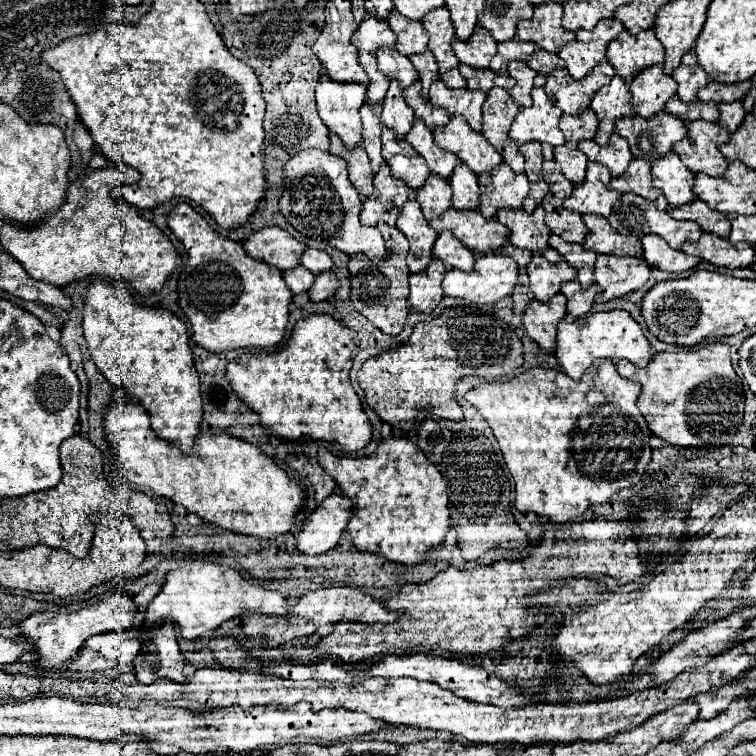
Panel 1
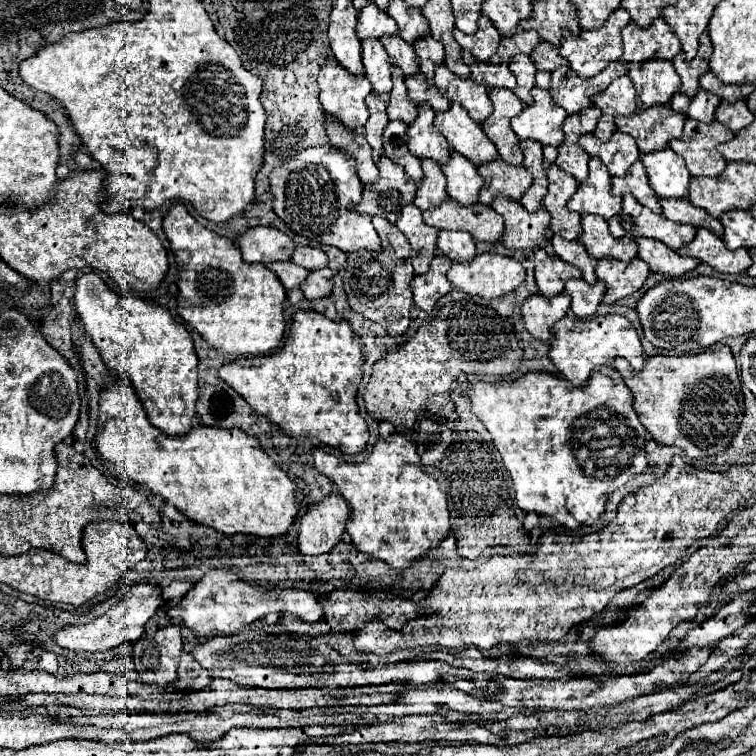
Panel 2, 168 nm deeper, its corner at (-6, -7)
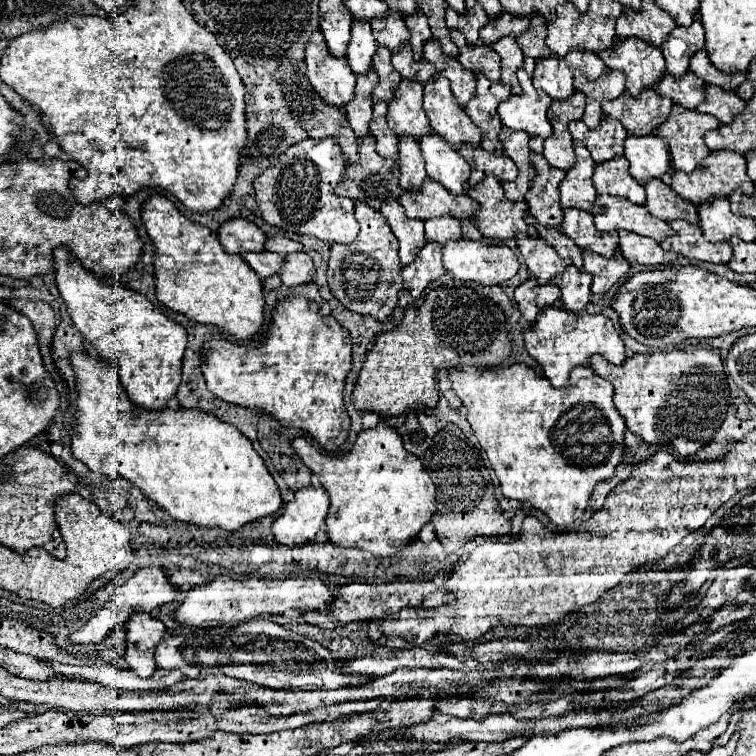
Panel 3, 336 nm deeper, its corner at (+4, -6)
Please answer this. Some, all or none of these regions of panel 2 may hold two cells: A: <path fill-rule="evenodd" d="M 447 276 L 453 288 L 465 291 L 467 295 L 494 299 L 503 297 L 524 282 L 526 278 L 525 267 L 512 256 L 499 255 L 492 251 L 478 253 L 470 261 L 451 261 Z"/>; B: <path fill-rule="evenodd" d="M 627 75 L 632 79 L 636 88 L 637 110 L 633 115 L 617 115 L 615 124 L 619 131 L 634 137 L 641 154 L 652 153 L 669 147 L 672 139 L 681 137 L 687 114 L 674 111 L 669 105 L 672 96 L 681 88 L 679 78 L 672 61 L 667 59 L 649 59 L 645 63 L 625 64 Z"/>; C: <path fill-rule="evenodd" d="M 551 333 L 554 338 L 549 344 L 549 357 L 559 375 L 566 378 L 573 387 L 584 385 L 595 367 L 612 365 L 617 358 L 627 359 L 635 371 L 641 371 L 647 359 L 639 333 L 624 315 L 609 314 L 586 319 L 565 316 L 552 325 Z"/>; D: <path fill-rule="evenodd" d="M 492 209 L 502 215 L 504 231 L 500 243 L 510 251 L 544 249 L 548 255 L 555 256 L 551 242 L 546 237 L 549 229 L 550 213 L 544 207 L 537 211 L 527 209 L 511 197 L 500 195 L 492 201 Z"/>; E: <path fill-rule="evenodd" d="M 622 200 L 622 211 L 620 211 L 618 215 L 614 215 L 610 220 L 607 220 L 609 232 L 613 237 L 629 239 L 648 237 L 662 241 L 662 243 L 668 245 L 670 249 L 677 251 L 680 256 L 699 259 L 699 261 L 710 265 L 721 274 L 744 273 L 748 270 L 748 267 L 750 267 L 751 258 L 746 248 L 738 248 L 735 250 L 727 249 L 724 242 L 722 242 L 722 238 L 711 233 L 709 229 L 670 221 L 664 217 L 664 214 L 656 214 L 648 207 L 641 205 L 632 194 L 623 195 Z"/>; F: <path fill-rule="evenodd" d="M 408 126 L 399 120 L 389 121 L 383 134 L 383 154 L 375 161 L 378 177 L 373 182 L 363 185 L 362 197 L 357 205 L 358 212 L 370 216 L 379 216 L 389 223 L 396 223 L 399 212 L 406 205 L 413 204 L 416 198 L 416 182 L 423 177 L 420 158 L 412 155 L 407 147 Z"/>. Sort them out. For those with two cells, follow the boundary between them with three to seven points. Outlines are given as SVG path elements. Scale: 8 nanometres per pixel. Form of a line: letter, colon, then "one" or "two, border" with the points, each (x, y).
A: one
B: two, border (668, 103), (656, 103), (647, 109), (637, 110)
C: one
D: one
E: two, border (697, 227), (693, 237), (676, 250)
F: two, border (382, 154), (399, 163), (403, 167), (404, 172), (415, 182)

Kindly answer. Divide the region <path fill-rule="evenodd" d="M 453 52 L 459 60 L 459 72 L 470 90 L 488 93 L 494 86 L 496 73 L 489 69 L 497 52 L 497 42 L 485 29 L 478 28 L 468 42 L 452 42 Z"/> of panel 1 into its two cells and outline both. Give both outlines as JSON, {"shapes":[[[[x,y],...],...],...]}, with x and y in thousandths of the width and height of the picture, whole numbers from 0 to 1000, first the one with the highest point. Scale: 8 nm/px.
{"shapes":[[[[632,37],[619,56],[598,56],[599,69],[604,79],[624,90],[647,91],[651,77],[657,69],[657,56],[642,38]]],[[[608,83],[607,95],[616,104],[618,115],[622,119],[638,120],[646,123],[653,114],[653,103],[656,97],[648,91],[632,91],[620,89],[616,85]]]]}

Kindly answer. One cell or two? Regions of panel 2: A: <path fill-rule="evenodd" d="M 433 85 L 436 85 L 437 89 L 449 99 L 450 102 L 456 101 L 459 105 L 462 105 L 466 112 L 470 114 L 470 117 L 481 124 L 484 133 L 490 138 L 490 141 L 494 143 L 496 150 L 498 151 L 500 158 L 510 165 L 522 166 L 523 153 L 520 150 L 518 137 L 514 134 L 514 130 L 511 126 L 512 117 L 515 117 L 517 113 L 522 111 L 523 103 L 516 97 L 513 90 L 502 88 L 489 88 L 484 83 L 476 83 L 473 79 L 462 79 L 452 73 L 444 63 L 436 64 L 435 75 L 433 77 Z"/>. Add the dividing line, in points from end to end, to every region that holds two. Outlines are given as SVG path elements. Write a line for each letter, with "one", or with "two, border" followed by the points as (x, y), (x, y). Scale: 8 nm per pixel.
A: two, border (489, 88), (488, 96), (492, 109), (490, 114), (480, 123)

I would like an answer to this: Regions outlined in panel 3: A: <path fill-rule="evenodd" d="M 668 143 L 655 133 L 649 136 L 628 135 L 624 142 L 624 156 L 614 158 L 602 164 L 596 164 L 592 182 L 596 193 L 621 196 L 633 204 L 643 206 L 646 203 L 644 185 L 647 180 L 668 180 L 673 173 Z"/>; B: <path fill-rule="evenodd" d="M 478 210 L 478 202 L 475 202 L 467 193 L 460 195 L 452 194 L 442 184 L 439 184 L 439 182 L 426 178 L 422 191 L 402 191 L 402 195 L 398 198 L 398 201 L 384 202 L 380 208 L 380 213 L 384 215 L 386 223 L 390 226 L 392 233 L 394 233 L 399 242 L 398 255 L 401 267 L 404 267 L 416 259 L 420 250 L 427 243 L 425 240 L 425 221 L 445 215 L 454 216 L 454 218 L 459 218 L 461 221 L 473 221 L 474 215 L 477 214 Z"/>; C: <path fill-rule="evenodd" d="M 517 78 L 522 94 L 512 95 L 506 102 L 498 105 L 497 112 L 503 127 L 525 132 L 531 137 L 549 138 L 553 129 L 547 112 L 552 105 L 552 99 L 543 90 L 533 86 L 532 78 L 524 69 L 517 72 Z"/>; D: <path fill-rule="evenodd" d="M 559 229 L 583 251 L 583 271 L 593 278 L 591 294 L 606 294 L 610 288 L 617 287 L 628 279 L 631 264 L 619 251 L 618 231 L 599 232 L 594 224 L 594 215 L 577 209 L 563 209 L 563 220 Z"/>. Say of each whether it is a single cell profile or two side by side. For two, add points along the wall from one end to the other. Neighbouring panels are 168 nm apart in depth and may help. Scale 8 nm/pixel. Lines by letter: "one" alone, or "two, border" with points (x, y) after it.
A: two, border (624, 155), (629, 164), (629, 173), (642, 185)
B: two, border (396, 201), (403, 207), (404, 213), (408, 217), (424, 221)
C: one
D: two, border (582, 250), (591, 249), (606, 257), (610, 257), (618, 251)

